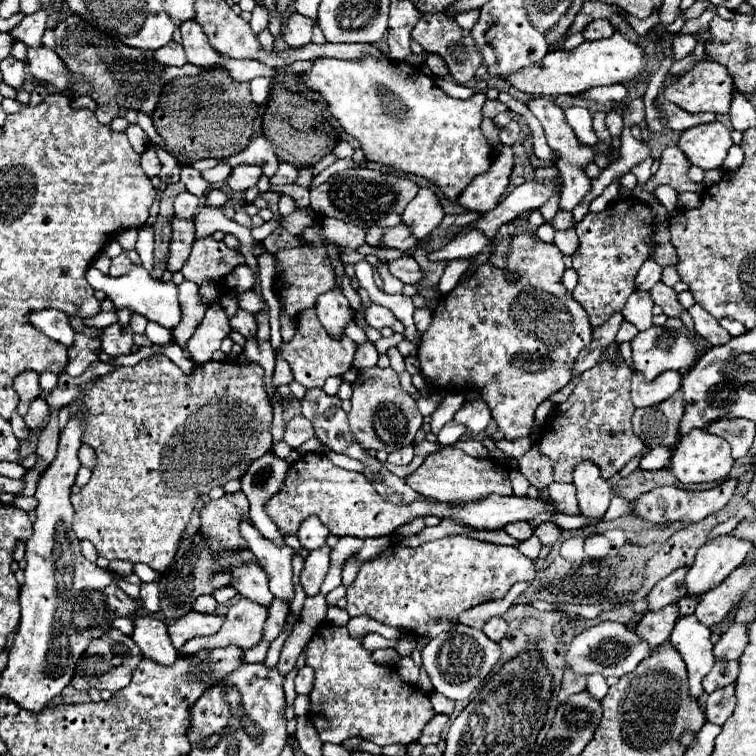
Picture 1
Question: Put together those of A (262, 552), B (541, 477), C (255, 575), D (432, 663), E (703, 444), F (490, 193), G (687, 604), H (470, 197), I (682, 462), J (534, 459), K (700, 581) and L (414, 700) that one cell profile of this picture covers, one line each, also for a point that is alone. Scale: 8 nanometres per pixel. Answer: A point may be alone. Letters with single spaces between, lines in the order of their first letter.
A
B J
C
D
E I
F H
G
K
L

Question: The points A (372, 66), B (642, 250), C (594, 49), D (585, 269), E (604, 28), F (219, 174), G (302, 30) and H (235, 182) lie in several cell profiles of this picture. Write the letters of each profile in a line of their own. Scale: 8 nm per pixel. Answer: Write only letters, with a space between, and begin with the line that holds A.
A
B D
C
E
F
G
H

